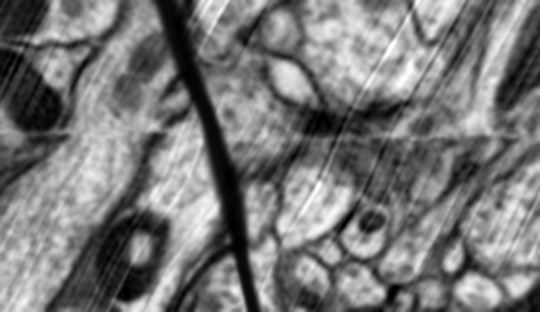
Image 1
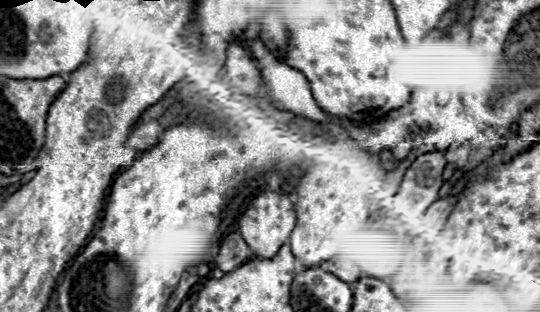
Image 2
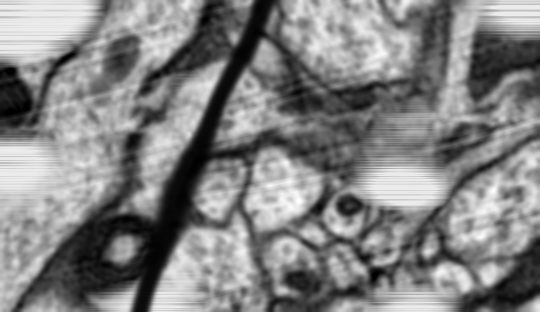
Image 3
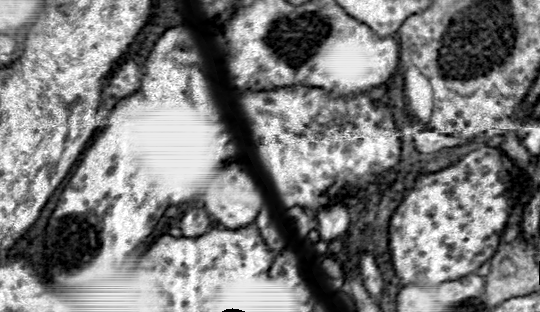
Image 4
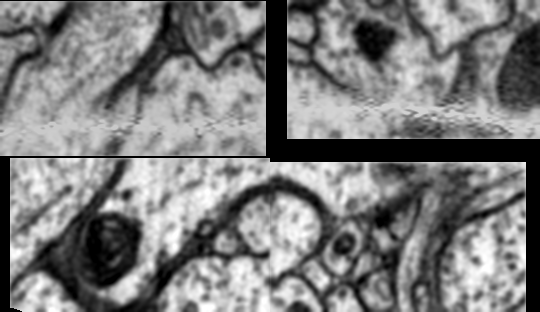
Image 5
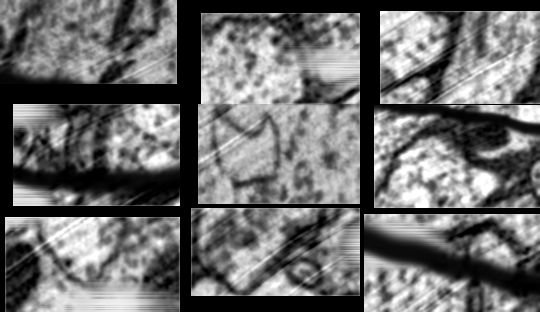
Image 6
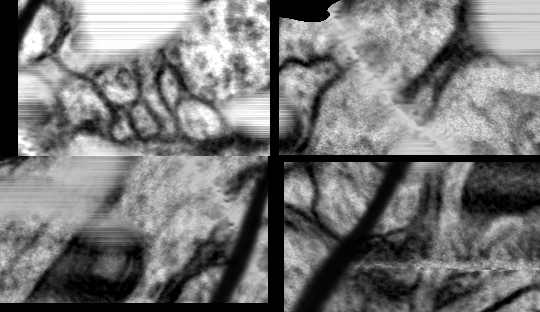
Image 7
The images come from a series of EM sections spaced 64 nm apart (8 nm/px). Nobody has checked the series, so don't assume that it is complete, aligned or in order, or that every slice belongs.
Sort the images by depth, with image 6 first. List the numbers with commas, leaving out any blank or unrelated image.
6, 4, 5, 7, 3, 1, 2

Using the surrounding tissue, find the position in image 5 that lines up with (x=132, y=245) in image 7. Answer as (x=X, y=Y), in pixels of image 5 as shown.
(x=125, y=232)

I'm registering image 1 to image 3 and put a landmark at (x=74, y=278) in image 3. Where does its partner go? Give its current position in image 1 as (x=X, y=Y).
(x=100, y=280)

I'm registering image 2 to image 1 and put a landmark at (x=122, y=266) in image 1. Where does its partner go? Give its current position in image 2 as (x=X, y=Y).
(x=99, y=297)

